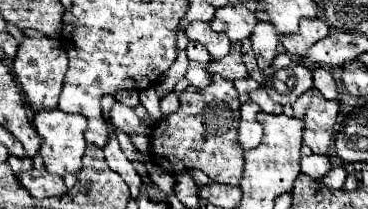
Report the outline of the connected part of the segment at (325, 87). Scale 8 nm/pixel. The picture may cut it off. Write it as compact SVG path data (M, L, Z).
M319 67L313 71L313 87L319 89L325 99L337 99L337 83L327 69Z

